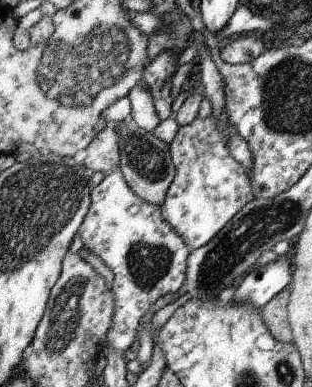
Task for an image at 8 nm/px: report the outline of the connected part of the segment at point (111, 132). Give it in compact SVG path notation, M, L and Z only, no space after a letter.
M110 123L85 148L84 166L105 175L120 169L120 144L116 123Z

